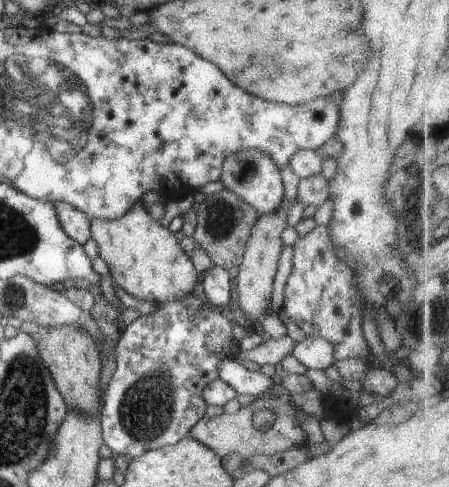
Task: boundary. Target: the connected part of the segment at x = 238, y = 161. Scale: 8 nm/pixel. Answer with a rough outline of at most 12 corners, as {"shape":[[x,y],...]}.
{"shape":[[260,150],[222,162],[224,186],[258,214],[280,210],[280,166]]}

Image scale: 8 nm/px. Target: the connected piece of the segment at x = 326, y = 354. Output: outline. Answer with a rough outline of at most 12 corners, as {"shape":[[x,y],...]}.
{"shape":[[308,337],[291,353],[308,369],[335,364],[335,347]]}

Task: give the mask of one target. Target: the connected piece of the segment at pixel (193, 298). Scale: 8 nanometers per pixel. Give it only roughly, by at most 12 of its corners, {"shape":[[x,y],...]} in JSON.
{"shape":[[192,292],[121,332],[103,444],[132,462],[206,415],[232,326]]}

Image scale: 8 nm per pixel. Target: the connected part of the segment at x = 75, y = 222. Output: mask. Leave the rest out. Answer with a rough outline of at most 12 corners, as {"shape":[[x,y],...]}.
{"shape":[[69,203],[53,206],[64,233],[77,244],[91,238],[90,220]]}

